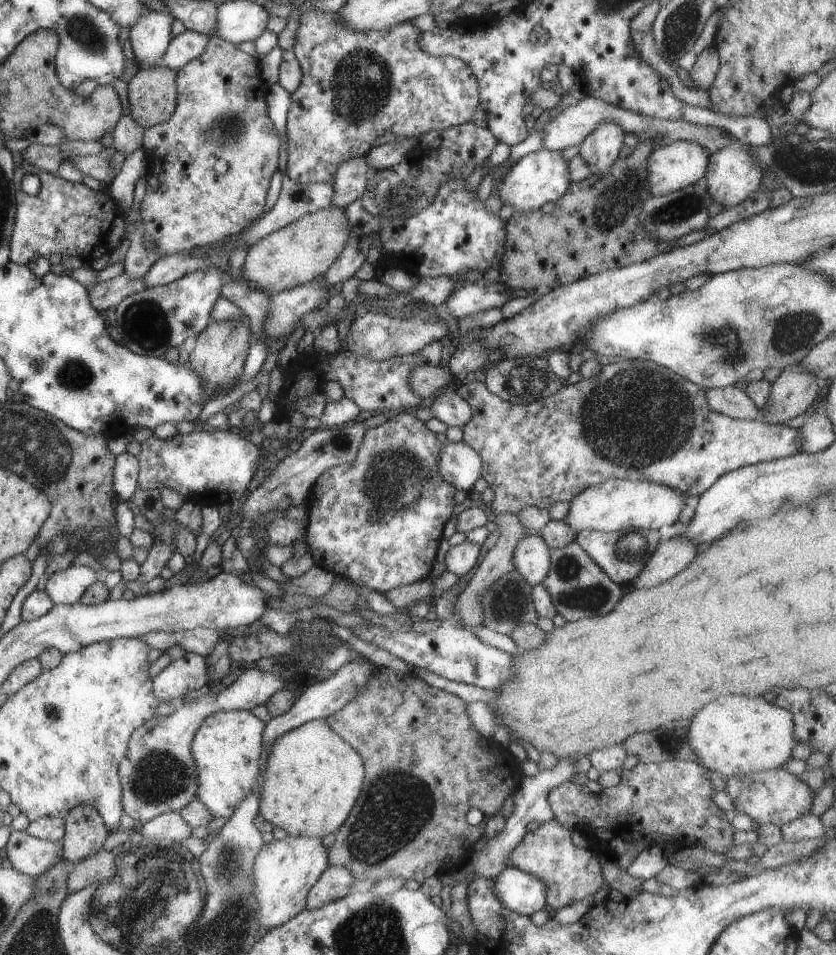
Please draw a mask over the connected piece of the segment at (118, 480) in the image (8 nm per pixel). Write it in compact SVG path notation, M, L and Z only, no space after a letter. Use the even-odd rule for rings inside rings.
M123 451L115 455L113 464L113 492L120 502L130 500L137 488L138 460L136 456Z

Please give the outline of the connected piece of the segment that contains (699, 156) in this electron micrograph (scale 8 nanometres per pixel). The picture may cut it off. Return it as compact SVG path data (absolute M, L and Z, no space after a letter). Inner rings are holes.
M677 140L654 147L647 156L645 176L650 196L669 194L702 180L707 158L707 150L693 142Z

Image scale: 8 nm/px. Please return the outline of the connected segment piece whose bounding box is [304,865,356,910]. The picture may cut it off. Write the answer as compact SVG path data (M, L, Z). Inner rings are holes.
M329 866L311 885L306 896L305 910L317 910L349 892L349 886L355 882L353 874L343 866Z

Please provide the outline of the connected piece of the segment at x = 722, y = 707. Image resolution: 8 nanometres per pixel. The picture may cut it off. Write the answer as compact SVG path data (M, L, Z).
M719 696L717 700L709 702L693 716L687 732L689 734L685 736L685 740L693 750L693 754L697 756L699 764L725 778L779 768L791 759L791 750L796 745L793 740L791 714L784 708L773 706L761 698L749 698L749 696Z

